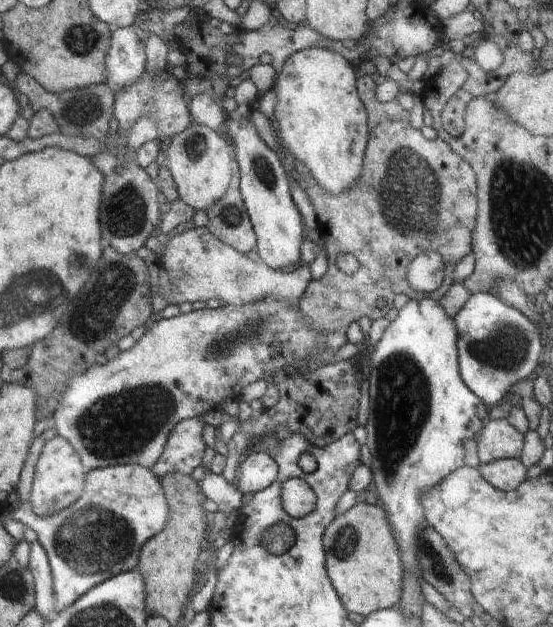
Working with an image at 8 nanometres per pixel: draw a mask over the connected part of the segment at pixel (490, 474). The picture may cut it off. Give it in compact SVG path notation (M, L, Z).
M499 459L478 466L483 478L495 488L513 491L525 482L526 466L519 459Z

